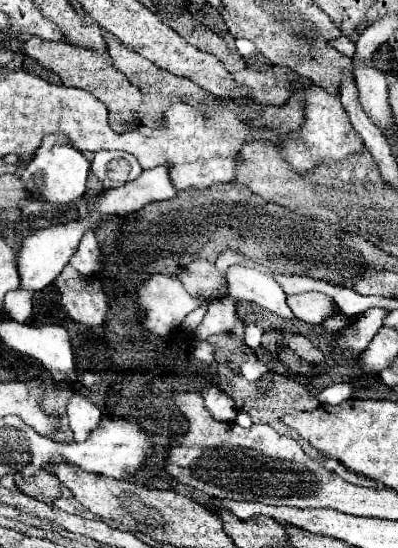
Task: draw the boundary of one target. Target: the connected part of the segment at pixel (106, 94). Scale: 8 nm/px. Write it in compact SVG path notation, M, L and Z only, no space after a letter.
M29 37L23 41L23 53L31 59L35 59L41 67L55 71L61 81L69 87L77 87L83 91L93 93L101 103L107 105L109 109L109 125L113 131L123 133L129 129L135 129L139 125L139 117L133 113L133 109L143 101L141 91L129 83L129 79L119 73L109 61L105 61L105 57L101 57L99 53L93 53L89 49L81 49L63 41L47 41L41 37Z

